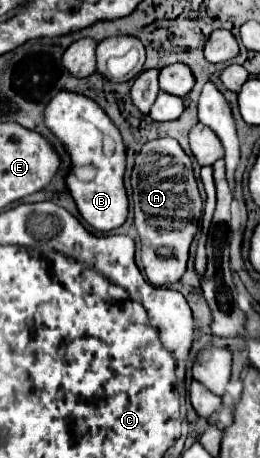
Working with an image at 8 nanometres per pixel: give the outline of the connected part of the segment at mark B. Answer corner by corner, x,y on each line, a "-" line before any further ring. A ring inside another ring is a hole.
57,93
45,109
45,125
57,135
71,155
71,173
67,175
67,187
77,203
81,217
97,231
111,231
125,223
129,213
129,197
125,191
125,167
127,149
121,133
109,121
109,115
97,101
91,101
79,93
-
83,167
91,167
95,175
91,179
81,175

